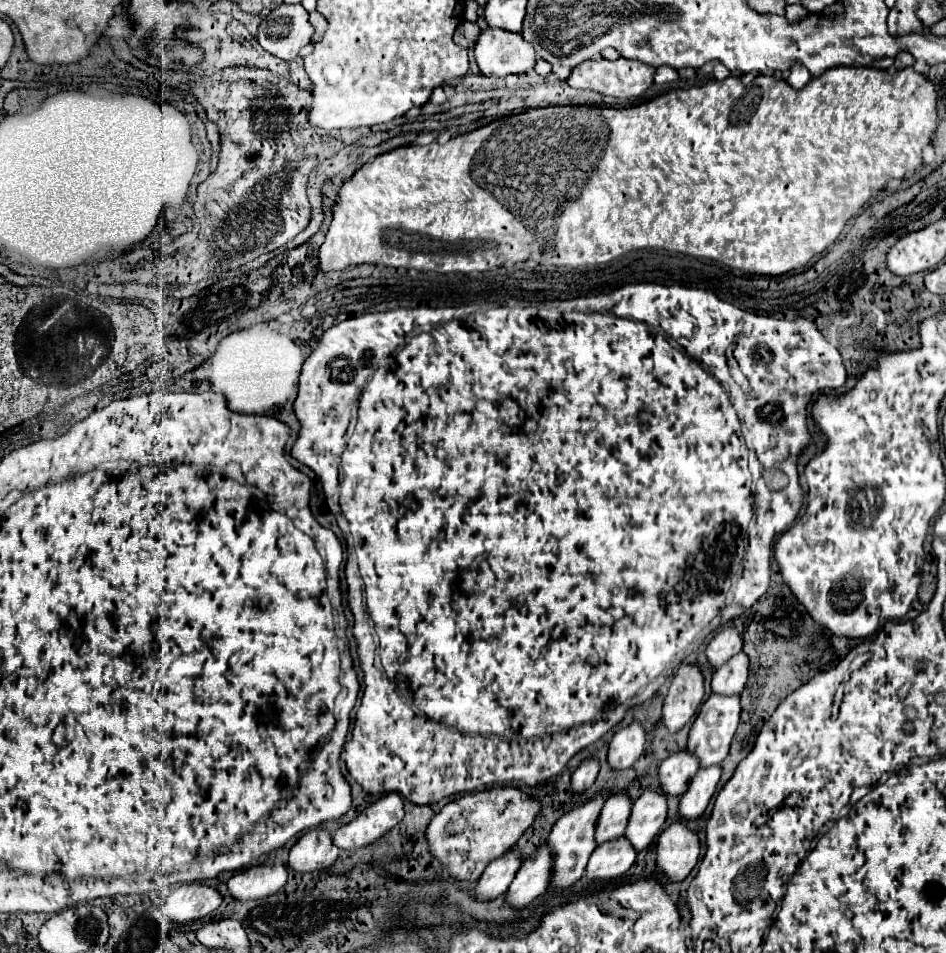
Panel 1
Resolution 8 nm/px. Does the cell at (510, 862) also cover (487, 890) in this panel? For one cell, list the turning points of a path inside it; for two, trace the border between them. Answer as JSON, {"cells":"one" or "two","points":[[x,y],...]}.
{"cells":"one","points":[[504,879]]}

